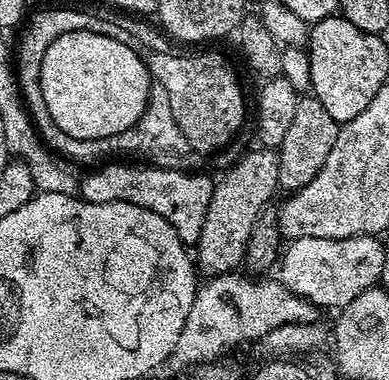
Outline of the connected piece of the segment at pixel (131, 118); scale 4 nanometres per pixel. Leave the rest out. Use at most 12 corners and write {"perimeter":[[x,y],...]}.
{"perimeter":[[92,27],[58,35],[40,68],[59,129],[121,133],[148,106],[132,45]]}

